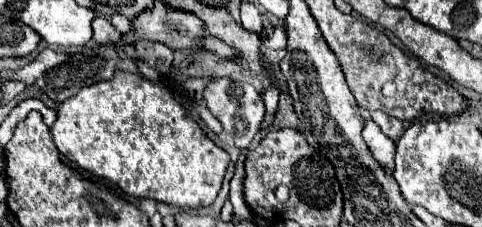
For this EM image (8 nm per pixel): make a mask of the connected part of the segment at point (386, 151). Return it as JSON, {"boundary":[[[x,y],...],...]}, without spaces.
{"boundary":[[[366,121],[364,129],[362,129],[362,137],[366,141],[366,145],[370,147],[374,159],[382,165],[382,169],[390,175],[394,175],[396,163],[394,163],[394,155],[396,155],[396,145],[390,137],[386,137],[380,127],[374,121]]]}

